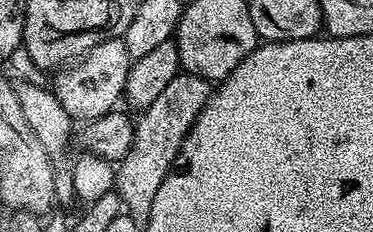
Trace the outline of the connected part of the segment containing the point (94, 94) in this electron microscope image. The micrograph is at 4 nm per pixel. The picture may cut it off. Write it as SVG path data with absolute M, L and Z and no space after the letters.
M123 39L107 40L88 49L79 62L68 66L73 66L73 68L65 67L63 70L57 71L55 73L56 81L50 84L51 92L73 121L97 120L113 111L121 103L132 62L133 58L126 50Z

